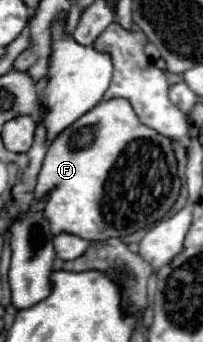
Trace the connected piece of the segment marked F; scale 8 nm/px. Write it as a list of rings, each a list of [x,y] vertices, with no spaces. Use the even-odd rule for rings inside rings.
[[[113,98],[99,102],[93,110],[67,126],[51,142],[37,178],[33,198],[35,202],[45,204],[43,214],[47,214],[47,222],[51,222],[51,232],[55,236],[65,232],[89,242],[97,242],[113,236],[121,238],[153,226],[169,212],[179,194],[179,188],[181,182],[177,178],[177,160],[171,148],[171,140],[141,124],[125,98]]]

